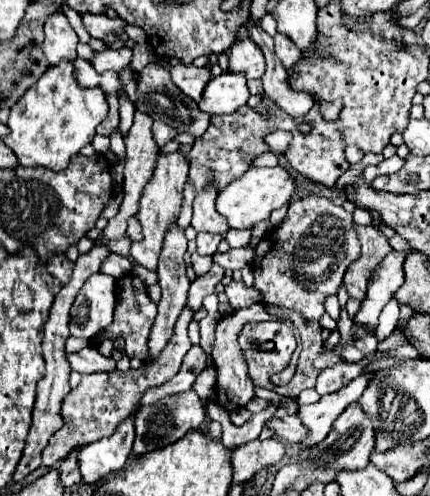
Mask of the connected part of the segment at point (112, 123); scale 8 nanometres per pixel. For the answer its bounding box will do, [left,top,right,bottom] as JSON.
[96,93,120,135]

